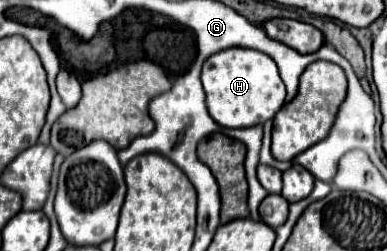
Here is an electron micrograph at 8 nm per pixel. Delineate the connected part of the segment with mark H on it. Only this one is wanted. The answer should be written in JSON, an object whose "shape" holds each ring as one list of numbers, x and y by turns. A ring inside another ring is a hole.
{"shape":[[228,48,204,62,202,84,210,116,224,128,250,128,272,120,286,102,286,88,274,60,258,50]]}

